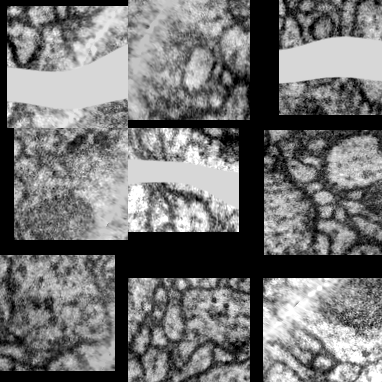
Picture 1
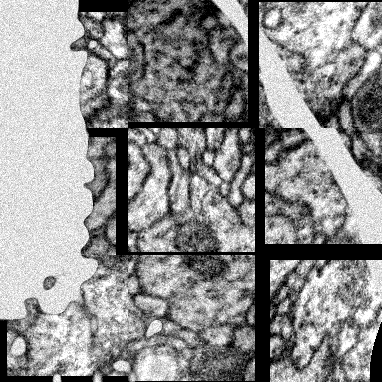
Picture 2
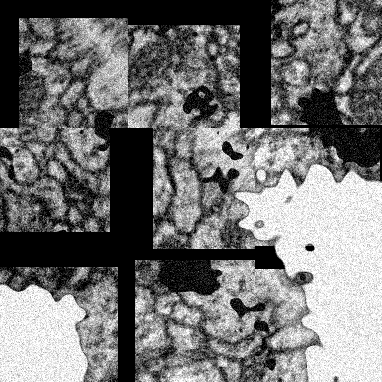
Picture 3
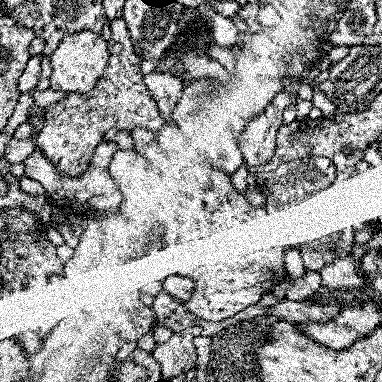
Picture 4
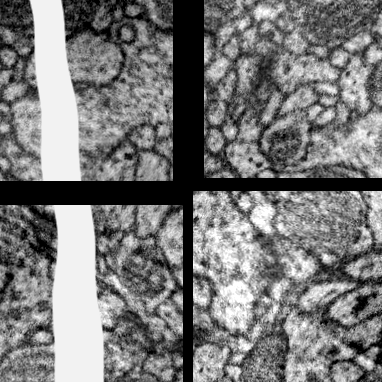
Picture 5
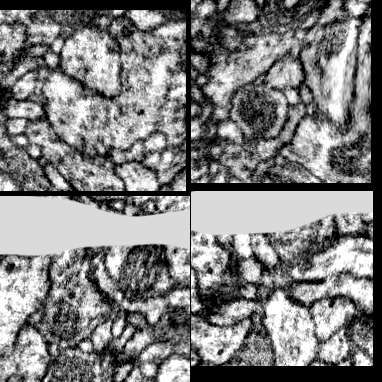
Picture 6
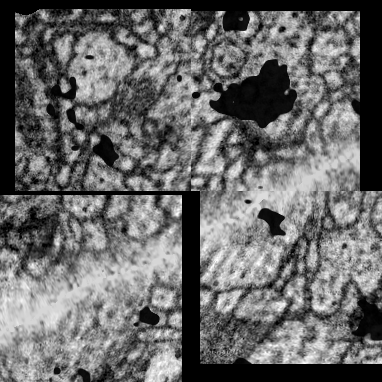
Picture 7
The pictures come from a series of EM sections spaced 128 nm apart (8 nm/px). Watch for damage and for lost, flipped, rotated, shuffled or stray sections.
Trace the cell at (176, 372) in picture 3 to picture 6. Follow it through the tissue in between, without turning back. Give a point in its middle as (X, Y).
(179, 377)

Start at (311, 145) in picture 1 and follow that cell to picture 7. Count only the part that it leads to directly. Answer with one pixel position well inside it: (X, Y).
(63, 48)

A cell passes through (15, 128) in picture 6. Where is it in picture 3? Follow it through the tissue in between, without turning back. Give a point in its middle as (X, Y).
(48, 132)

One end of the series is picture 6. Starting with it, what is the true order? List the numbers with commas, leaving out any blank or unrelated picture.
6, 5, 4, 3, 2, 7, 1

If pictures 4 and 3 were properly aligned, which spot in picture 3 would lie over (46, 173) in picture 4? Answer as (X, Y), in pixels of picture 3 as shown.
(67, 160)

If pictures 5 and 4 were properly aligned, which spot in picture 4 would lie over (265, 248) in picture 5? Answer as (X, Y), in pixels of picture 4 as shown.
(269, 255)

